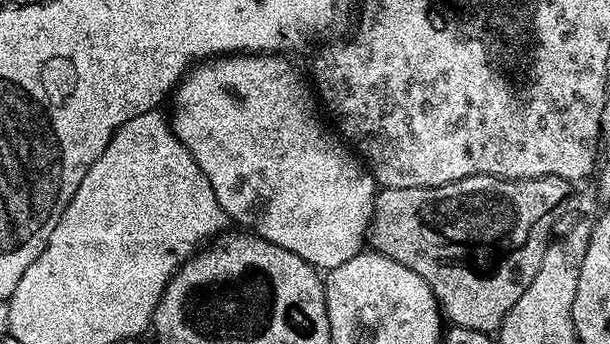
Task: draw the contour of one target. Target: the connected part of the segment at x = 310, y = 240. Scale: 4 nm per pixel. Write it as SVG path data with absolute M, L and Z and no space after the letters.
M229 53L197 62L196 66L181 79L179 87L171 96L170 122L172 131L178 137L180 147L190 149L194 161L198 161L198 169L202 169L202 173L206 173L206 181L210 181L210 185L214 189L214 197L218 197L218 205L222 205L229 220L236 222L237 219L240 222L237 224L241 228L251 229L266 241L270 241L282 249L290 249L290 253L298 253L298 257L302 257L302 261L327 273L334 270L336 266L342 265L344 261L349 261L365 246L366 236L369 234L372 222L372 210L376 204L378 184L359 158L351 159L348 156L347 149L349 150L349 148L343 142L336 143L335 134L333 134L334 136L324 135L324 127L320 124L321 108L318 106L317 96L314 94L309 80L305 76L304 80L300 76L299 69L291 67L284 59L287 58L280 53Z

